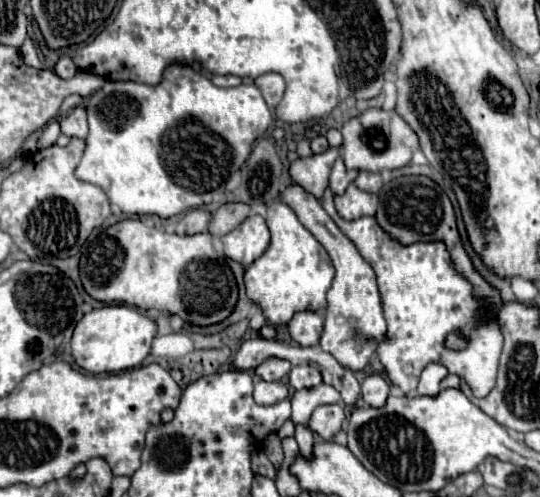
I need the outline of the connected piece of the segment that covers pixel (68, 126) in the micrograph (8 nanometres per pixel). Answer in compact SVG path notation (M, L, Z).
M77 106L69 116L61 118L61 132L75 138L87 138L87 112L85 106Z

